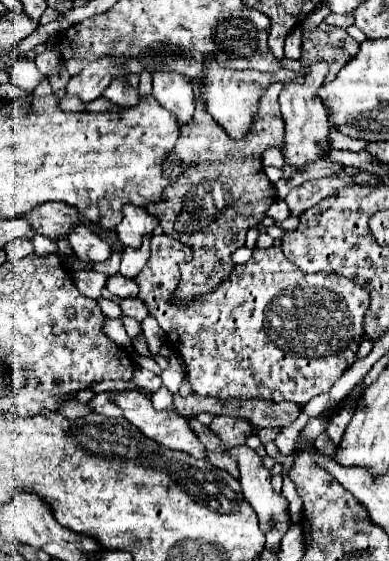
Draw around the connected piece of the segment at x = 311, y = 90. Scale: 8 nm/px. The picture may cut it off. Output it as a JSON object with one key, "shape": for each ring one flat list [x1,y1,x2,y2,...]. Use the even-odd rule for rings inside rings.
{"shape":[[287,59,289,69,293,71,301,71,305,75,305,83,303,85,289,85,283,87,281,95,279,95,279,105,281,105,281,113,283,113,283,121,285,121,285,145,281,147,283,159,287,165,295,167,295,169,303,169,309,161,317,161,323,159,331,145,329,145,329,127,327,127,327,117,323,111,323,103,319,103,319,99,315,99,315,91,323,85,329,65,327,63,315,63,315,67,305,69,299,61,291,61]]}

